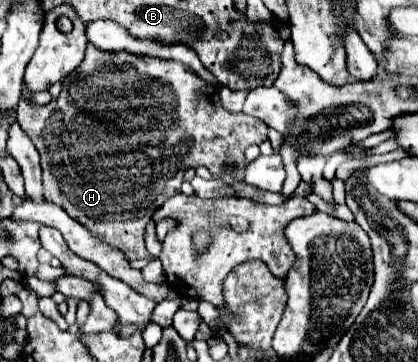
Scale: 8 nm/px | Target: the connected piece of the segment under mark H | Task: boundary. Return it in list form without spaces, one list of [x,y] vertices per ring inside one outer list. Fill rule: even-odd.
[[[88,43],[86,57],[84,57],[82,65],[78,65],[76,73],[70,73],[68,77],[64,77],[62,91],[60,91],[58,99],[54,99],[48,105],[42,105],[42,107],[32,103],[32,101],[20,99],[18,109],[16,109],[16,119],[20,121],[20,127],[24,129],[24,133],[28,133],[28,137],[32,139],[32,143],[36,145],[36,149],[40,153],[44,197],[48,201],[60,205],[72,219],[76,219],[80,225],[84,225],[86,229],[96,233],[104,243],[112,245],[114,249],[120,249],[129,261],[151,259],[150,253],[146,251],[146,245],[144,245],[146,227],[148,227],[148,223],[152,219],[152,213],[168,197],[174,197],[180,191],[186,169],[190,169],[190,167],[192,169],[206,167],[214,177],[220,177],[220,169],[224,169],[224,165],[232,165],[236,169],[236,179],[244,181],[244,169],[246,169],[244,151],[246,151],[246,147],[260,145],[262,141],[268,139],[268,125],[264,125],[260,119],[248,117],[244,113],[226,111],[222,107],[222,103],[220,103],[218,89],[210,87],[206,81],[202,81],[198,75],[194,75],[194,71],[188,65],[176,63],[172,59],[158,59],[158,57],[148,57],[148,55],[132,55],[128,51],[102,51],[102,49],[96,49],[92,43]]]

